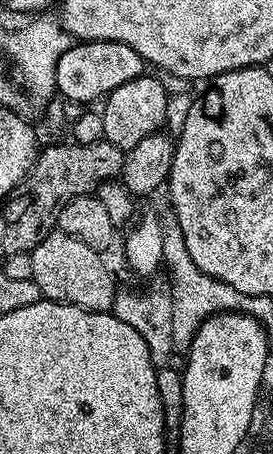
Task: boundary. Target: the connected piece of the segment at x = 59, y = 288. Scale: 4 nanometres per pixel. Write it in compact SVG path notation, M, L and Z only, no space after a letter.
M54 229L35 250L32 256L32 278L40 288L43 299L63 302L66 306L79 306L97 314L113 311L116 285L106 262L99 251L88 248L76 236L68 236L63 230Z

